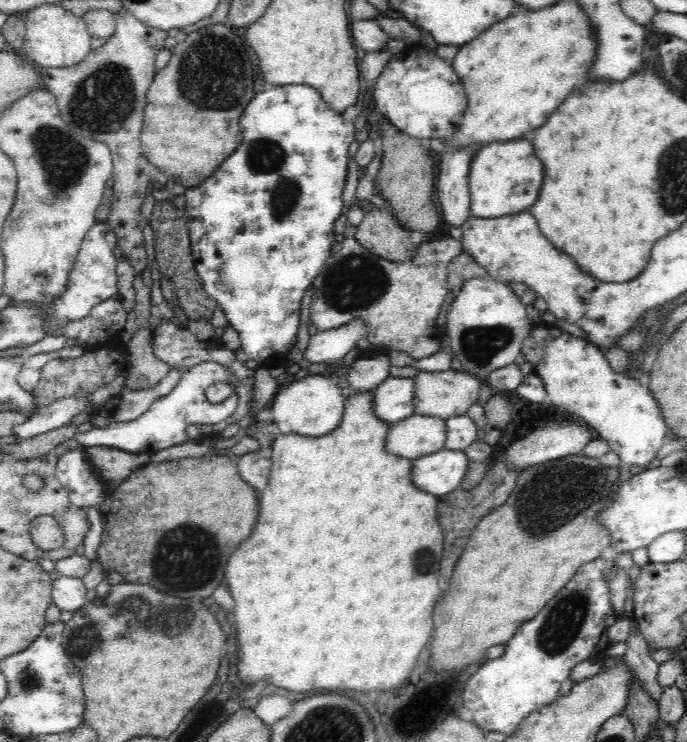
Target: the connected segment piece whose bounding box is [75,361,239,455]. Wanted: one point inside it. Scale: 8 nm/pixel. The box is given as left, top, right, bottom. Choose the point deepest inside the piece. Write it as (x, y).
(164, 425)

